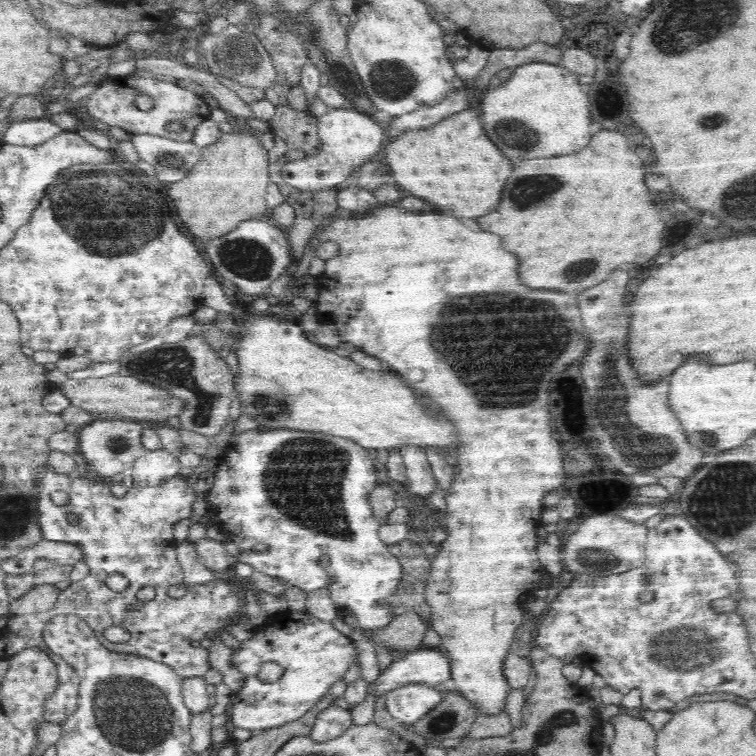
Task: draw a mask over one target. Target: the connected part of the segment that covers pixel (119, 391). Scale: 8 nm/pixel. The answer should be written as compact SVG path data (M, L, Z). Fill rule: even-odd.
M119 373L107 375L105 378L88 378L78 381L68 379L60 384L59 389L68 399L70 404L90 412L108 412L108 418L130 418L130 420L146 420L142 423L158 423L172 416L178 417L184 401L171 396L166 390L149 384L126 378Z

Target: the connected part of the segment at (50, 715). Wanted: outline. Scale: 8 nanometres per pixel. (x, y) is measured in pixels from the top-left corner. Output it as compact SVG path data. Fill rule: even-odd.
M57 672L62 676L60 686L46 698L42 717L48 722L62 724L78 706L78 682L72 682L72 678L66 678L64 672Z

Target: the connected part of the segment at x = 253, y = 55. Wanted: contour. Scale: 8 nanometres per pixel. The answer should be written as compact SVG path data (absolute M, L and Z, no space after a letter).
M241 22L228 25L220 33L206 33L200 39L200 51L203 65L207 66L215 76L232 79L241 85L272 88L276 84L277 70L273 67L270 54L260 39L251 31L252 23Z

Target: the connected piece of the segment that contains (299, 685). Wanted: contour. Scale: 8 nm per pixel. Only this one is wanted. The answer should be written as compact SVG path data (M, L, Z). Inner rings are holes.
M287 610L275 614L266 626L254 627L253 636L242 642L241 647L231 655L233 666L244 674L245 683L237 693L232 694L230 709L228 710L229 726L257 733L298 720L338 680L344 678L344 674L356 662L356 658L359 658L359 654L352 639L332 627L330 621L320 620L307 611ZM264 662L277 662L284 669L283 675L276 682L265 682L258 679L260 666Z

